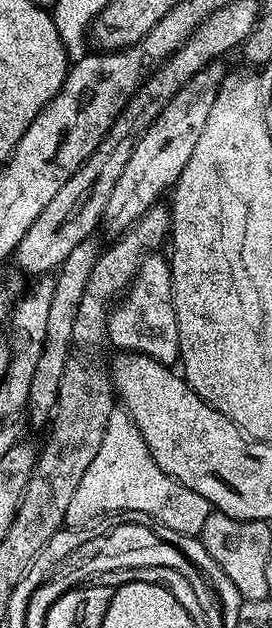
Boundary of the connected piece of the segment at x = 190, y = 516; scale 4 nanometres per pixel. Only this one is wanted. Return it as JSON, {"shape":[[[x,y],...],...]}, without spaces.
{"shape":[[[125,408],[114,409],[103,436],[103,444],[79,484],[77,502],[89,502],[89,510],[93,514],[105,514],[108,510],[130,510],[133,513],[130,515],[148,516],[167,528],[196,536],[200,535],[211,513],[209,502],[199,496],[199,492],[191,492],[191,488],[179,484],[167,476],[159,464],[155,464],[139,428]]]}

